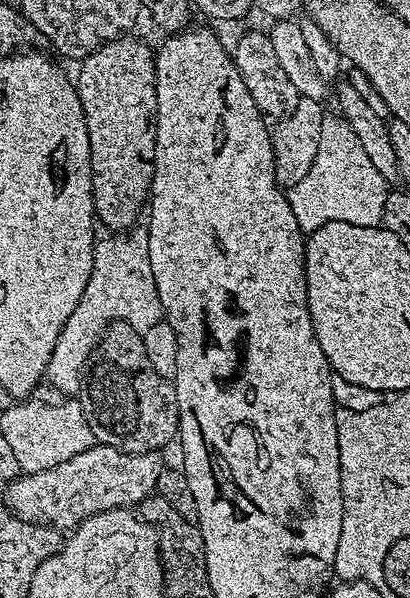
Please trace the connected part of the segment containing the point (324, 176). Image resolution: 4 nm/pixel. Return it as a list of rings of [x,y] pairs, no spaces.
[[[324,118],[321,122],[321,143],[317,146],[313,166],[309,166],[309,174],[305,174],[297,186],[286,189],[293,218],[297,218],[297,226],[304,234],[310,234],[327,222],[349,222],[370,228],[380,227],[383,222],[389,182],[377,174],[352,127],[345,119],[334,119]]]

